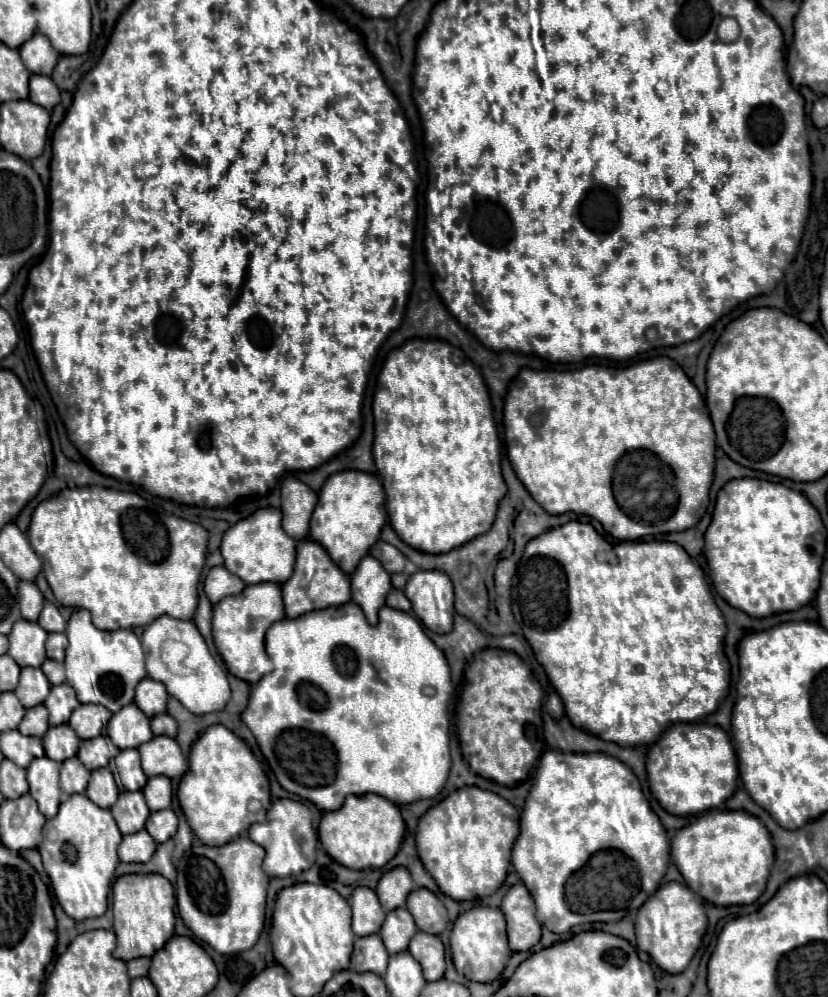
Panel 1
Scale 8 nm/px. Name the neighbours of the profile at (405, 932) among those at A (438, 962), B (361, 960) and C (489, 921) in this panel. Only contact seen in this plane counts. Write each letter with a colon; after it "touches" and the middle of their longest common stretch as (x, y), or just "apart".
A: touches (410, 940)
B: touches (383, 944)
C: apart

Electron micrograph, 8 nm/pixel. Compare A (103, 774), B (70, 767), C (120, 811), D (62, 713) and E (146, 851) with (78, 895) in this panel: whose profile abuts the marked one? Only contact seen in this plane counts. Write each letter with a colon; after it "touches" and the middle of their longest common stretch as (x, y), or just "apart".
A: touches (95, 803)
B: touches (75, 793)
C: touches (115, 822)
D: apart
E: touches (117, 849)

